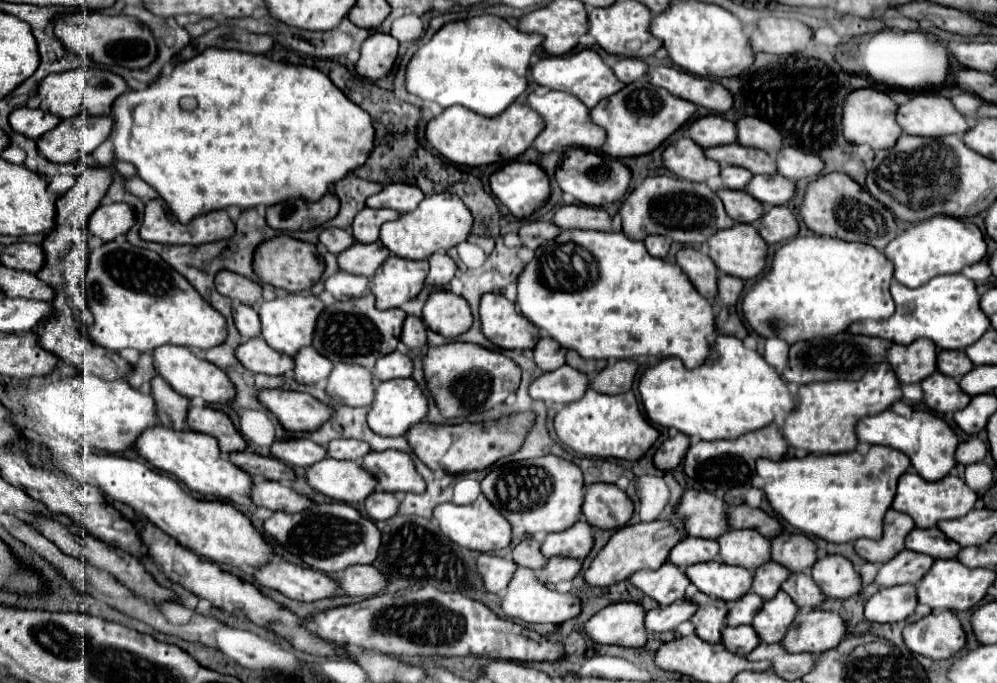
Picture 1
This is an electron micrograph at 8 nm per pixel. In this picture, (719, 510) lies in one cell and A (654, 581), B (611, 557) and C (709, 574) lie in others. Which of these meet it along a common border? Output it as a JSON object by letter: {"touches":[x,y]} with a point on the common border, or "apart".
{"A":"apart","B":{"touches":[682,524]},"C":"apart"}

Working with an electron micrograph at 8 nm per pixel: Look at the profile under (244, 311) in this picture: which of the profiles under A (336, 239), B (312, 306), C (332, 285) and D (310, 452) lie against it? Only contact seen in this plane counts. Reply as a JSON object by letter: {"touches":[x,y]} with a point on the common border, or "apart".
{"A":"apart","B":{"touches":[259,320]},"C":"apart","D":"apart"}

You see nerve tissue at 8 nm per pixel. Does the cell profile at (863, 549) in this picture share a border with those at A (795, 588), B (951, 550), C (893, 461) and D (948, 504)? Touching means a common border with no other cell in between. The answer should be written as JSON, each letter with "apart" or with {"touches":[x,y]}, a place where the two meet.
{"A":"apart","B":{"touches":[906,536]},"C":{"touches":[882,529]},"D":{"touches":[905,513]}}

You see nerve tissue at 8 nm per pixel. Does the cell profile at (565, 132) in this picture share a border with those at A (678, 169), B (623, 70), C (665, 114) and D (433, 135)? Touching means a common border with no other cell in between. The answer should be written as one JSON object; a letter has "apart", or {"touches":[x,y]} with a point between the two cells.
{"A":"apart","B":"apart","C":{"touches":[598,127]},"D":{"touches":[539,118]}}

